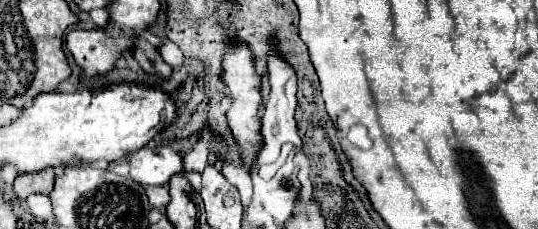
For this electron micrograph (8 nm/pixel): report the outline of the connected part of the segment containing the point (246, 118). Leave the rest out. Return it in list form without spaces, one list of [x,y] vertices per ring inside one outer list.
[[[228,29],[228,37],[226,37],[226,51],[224,51],[224,59],[222,59],[222,81],[228,89],[228,95],[232,97],[232,105],[230,109],[226,111],[226,119],[228,119],[228,127],[238,143],[238,149],[240,149],[240,157],[242,157],[242,167],[246,171],[252,169],[260,149],[262,149],[262,135],[260,135],[260,125],[262,125],[262,119],[258,117],[258,111],[260,111],[260,105],[262,105],[262,95],[260,95],[260,83],[262,83],[262,75],[256,71],[256,65],[254,65],[254,55],[250,51],[250,47],[240,39],[236,37],[236,31],[234,29]]]

